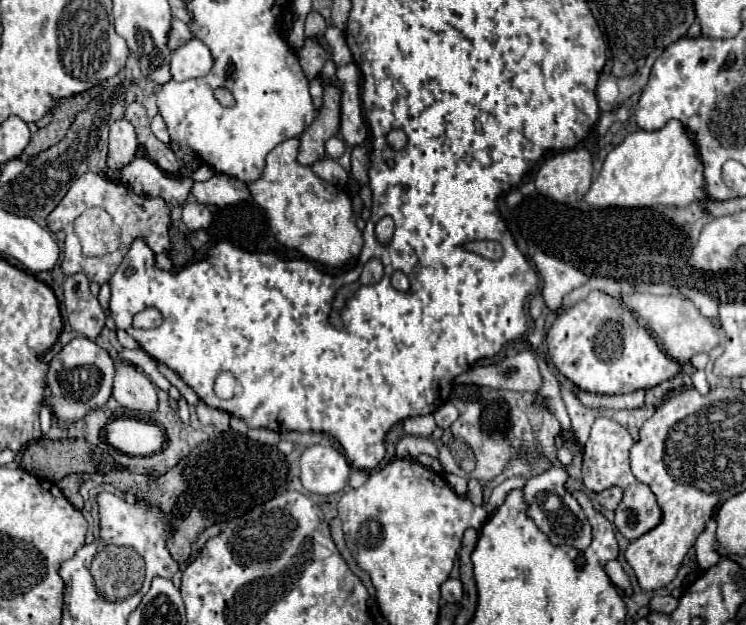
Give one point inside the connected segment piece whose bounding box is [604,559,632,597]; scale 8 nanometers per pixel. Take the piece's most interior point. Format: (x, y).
(614, 570)

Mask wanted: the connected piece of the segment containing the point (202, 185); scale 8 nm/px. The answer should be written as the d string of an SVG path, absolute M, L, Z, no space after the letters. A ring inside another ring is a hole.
M216 173L212 175L208 181L194 181L192 191L194 199L198 203L204 205L218 205L218 207L226 207L226 205L234 205L240 201L246 201L250 197L250 191L246 187L246 183Z

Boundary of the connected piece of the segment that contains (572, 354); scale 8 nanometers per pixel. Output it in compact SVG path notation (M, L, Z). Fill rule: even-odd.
M590 291L590 295L576 303L572 309L560 313L552 325L552 329L546 335L548 353L556 365L556 369L570 379L578 389L598 395L624 395L634 393L638 389L650 389L656 387L670 377L674 377L680 371L680 365L658 347L656 339L636 323L636 319L630 315L630 309L620 305L614 297L602 293L602 291Z

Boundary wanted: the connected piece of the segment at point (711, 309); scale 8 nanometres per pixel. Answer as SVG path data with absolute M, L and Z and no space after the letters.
M678 287L678 291L680 291L686 299L690 299L690 301L694 303L694 307L696 307L706 319L710 319L714 325L718 325L718 303L716 303L716 301L712 301L706 293L700 293L700 291L692 289L692 287Z

